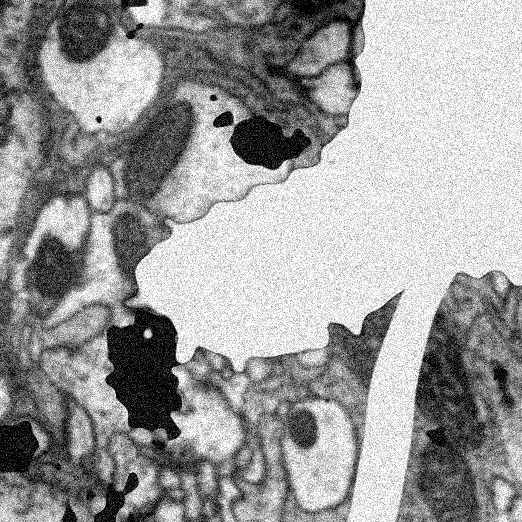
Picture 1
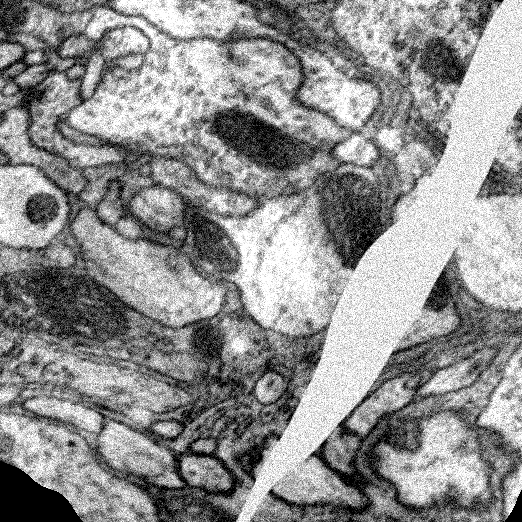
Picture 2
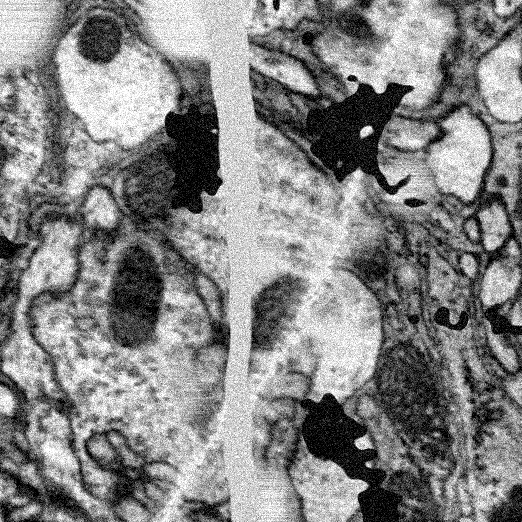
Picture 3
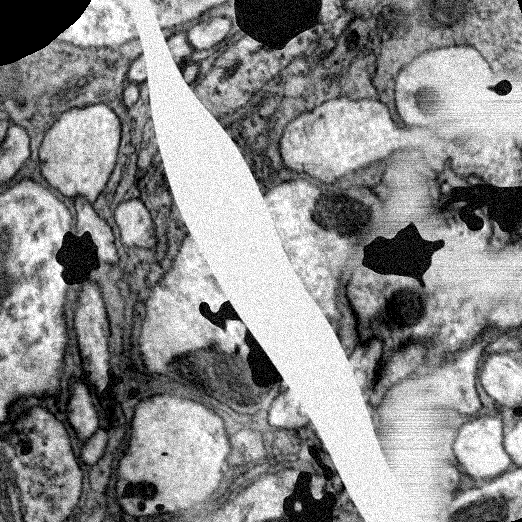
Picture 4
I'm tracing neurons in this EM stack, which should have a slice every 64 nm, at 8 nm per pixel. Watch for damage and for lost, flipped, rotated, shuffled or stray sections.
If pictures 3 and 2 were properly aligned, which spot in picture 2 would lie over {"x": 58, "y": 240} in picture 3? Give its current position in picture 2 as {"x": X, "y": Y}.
{"x": 341, "y": 99}

